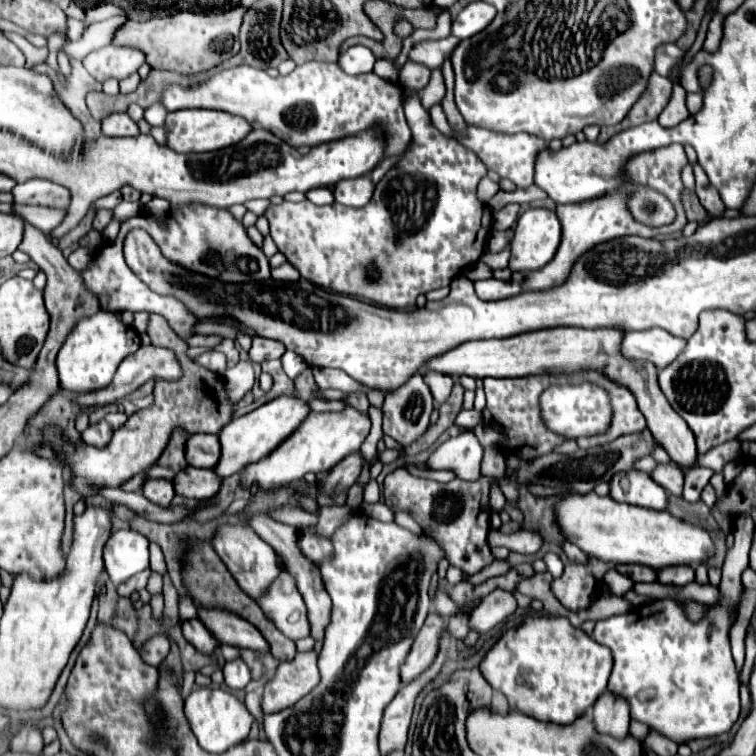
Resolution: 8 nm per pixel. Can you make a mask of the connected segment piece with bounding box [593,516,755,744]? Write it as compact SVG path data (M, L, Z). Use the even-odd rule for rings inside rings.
M739 516L733 522L735 544L727 552L723 562L723 578L719 588L719 600L711 604L699 622L691 622L683 610L683 604L673 598L651 600L627 614L611 616L607 620L599 620L595 624L593 638L595 642L607 646L613 654L613 670L609 676L607 690L625 696L631 706L631 718L645 722L677 744L687 742L689 738L707 738L729 732L731 726L739 718L741 702L739 702L739 676L735 670L735 662L731 656L729 628L737 618L739 602L745 594L745 586L741 582L741 572L749 566L749 548L753 538L753 518Z

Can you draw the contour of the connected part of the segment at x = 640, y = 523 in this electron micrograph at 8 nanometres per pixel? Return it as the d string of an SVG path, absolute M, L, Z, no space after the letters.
M595 492L589 494L569 494L561 498L555 504L555 520L563 532L563 536L579 546L587 556L597 556L599 560L613 562L613 564L643 564L653 570L665 568L665 566L677 566L677 564L701 564L713 554L713 540L709 534L693 524L687 524L669 512L657 512L641 506L621 504L615 502L611 496L597 496Z

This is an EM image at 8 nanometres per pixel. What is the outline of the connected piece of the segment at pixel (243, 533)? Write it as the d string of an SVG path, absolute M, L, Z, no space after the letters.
M219 524L211 544L217 550L219 558L223 560L223 564L227 566L227 570L233 574L233 578L241 586L241 590L247 592L251 598L261 596L279 574L277 554L249 526L243 526L243 524Z

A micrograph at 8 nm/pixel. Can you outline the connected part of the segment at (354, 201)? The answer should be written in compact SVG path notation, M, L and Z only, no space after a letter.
M367 174L367 176L361 176L361 178L337 182L333 186L333 196L343 206L361 208L361 206L365 206L371 200L373 188L375 188L375 184L371 182L371 176Z

